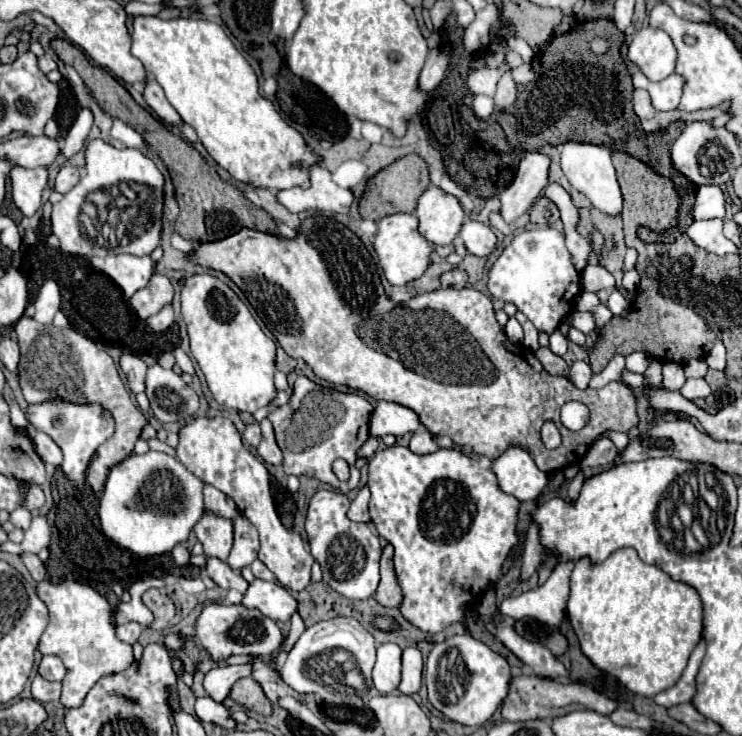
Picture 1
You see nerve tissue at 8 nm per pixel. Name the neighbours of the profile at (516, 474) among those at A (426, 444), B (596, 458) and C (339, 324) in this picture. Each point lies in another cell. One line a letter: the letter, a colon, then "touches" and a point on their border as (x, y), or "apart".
A: apart
B: apart
C: touches (528, 452)

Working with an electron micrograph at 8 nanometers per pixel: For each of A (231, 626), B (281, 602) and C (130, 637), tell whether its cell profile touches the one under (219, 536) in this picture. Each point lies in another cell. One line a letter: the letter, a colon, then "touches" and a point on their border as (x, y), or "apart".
A: apart
B: apart
C: apart

